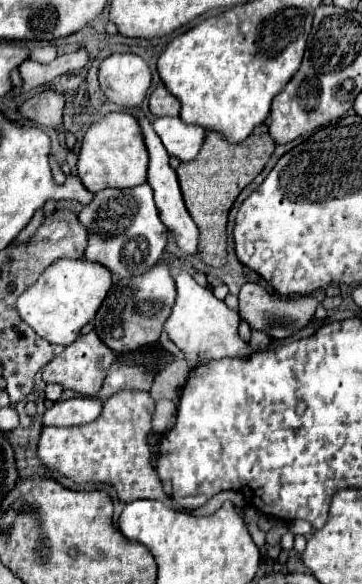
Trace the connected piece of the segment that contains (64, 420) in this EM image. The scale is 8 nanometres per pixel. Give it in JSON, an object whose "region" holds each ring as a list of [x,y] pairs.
{"region":[[[74,397],[68,401],[58,401],[54,403],[46,415],[44,415],[44,425],[82,425],[82,423],[92,423],[98,419],[102,413],[102,401],[92,399],[92,397]]]}

